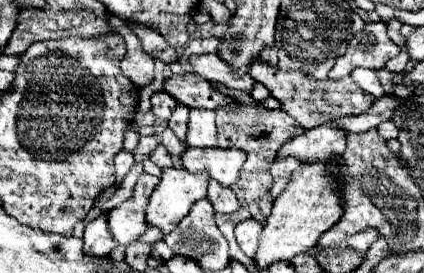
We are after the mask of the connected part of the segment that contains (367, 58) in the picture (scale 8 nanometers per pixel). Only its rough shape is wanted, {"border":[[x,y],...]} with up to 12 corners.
{"border":[[367,23],[329,71],[341,79],[355,67],[383,69],[401,49],[385,23]]}

